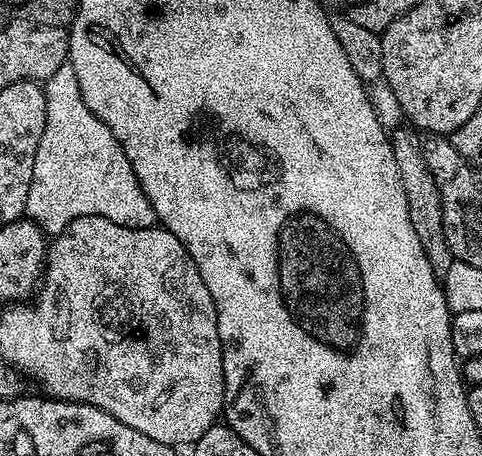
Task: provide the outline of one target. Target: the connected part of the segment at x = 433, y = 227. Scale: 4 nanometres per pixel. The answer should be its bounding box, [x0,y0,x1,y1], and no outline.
[391,129,454,276]

